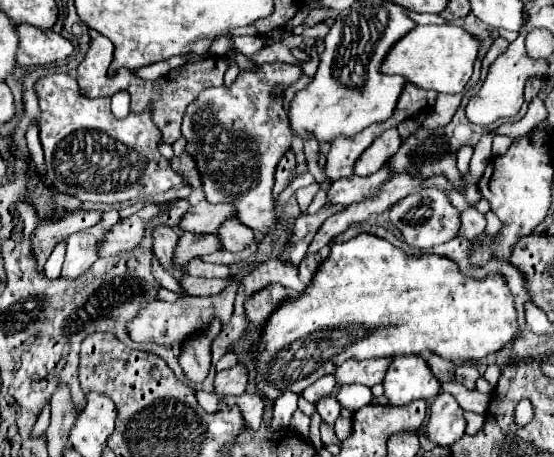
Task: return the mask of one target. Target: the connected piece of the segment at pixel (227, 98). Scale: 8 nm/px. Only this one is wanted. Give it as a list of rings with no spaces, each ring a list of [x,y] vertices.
[[[265,63],[257,71],[241,71],[237,81],[231,87],[209,87],[205,89],[185,111],[183,117],[183,137],[189,139],[187,153],[195,157],[199,173],[203,177],[203,189],[209,203],[229,201],[237,205],[237,219],[251,227],[255,233],[271,235],[277,227],[275,215],[275,197],[273,197],[273,173],[277,161],[291,147],[291,131],[287,113],[283,109],[283,97],[271,97],[271,89],[275,85],[283,85],[283,89],[295,83],[301,77],[299,65],[287,63]]]

